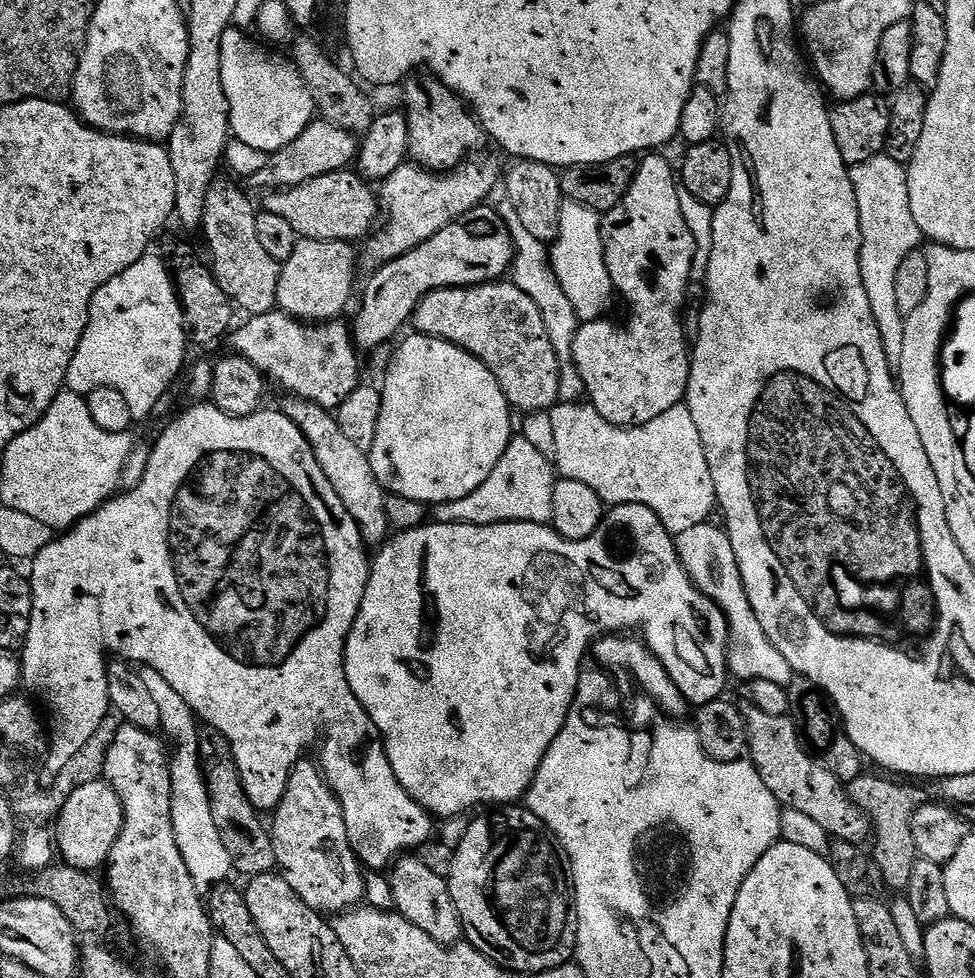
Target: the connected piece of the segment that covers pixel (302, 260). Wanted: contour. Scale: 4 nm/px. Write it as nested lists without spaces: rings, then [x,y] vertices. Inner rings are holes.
[[[297,239],[294,254],[283,261],[276,308],[301,322],[332,322],[344,312],[352,296],[352,283],[356,280],[358,252],[347,240]]]

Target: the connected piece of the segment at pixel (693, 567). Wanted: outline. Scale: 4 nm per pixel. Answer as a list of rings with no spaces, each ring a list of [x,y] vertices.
[[[709,522],[690,526],[690,530],[675,533],[676,553],[689,578],[696,583],[696,588],[724,611],[728,620],[728,670],[733,677],[740,680],[765,680],[768,684],[777,684],[780,690],[787,689],[794,679],[790,662],[778,654],[778,646],[766,638],[750,598],[746,598],[746,586],[738,570],[738,558],[730,542],[727,531],[719,523]]]

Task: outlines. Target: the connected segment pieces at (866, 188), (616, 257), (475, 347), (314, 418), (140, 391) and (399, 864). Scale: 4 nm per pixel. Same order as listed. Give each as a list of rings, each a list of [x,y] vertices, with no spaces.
[[[881,154],[870,158],[870,162],[851,165],[850,171],[854,194],[858,198],[858,218],[862,230],[862,286],[866,286],[866,298],[870,298],[870,311],[874,313],[874,322],[878,322],[878,334],[882,334],[886,362],[896,370],[902,362],[906,316],[898,310],[894,282],[898,282],[898,266],[902,266],[910,253],[917,251],[922,244],[918,222],[914,222],[914,213],[910,211],[908,169],[894,162],[894,158]]]
[[[648,154],[637,163],[634,182],[630,182],[630,190],[614,206],[614,210],[603,213],[600,222],[600,233],[602,234],[602,246],[604,247],[604,261],[606,270],[612,279],[612,287],[622,299],[628,303],[628,321],[619,328],[616,324],[611,324],[608,318],[601,318],[589,324],[580,324],[573,342],[573,365],[577,367],[578,374],[581,375],[582,382],[585,383],[587,392],[587,403],[591,404],[598,414],[606,422],[610,422],[619,428],[637,428],[640,424],[654,422],[658,414],[666,414],[674,406],[685,403],[688,395],[688,383],[690,382],[690,366],[692,365],[692,354],[690,351],[690,340],[684,337],[684,324],[680,321],[680,311],[684,308],[684,299],[688,296],[688,284],[692,280],[692,263],[694,262],[694,234],[690,234],[690,226],[686,226],[686,218],[682,218],[682,206],[678,203],[678,190],[681,185],[678,183],[678,172],[664,154]]]
[[[513,282],[479,284],[473,288],[436,288],[422,298],[412,315],[411,327],[419,335],[433,336],[466,350],[502,386],[517,413],[548,412],[559,396],[558,355],[546,334],[541,311]]]
[[[288,398],[288,401],[282,405],[282,411],[304,435],[310,450],[314,450],[314,458],[318,458],[318,466],[322,466],[322,474],[330,478],[330,486],[334,486],[334,494],[342,498],[342,506],[346,506],[350,518],[354,518],[354,522],[359,526],[365,545],[383,545],[390,536],[386,518],[386,493],[378,478],[374,478],[369,453],[358,450],[358,446],[354,446],[346,439],[342,430],[338,430],[335,415],[327,408],[312,404],[309,400]]]
[[[149,254],[134,262],[130,270],[122,270],[122,274],[110,278],[110,282],[106,282],[94,294],[90,302],[86,334],[82,334],[82,342],[78,342],[78,350],[70,362],[64,382],[67,391],[77,392],[83,397],[87,397],[93,388],[118,390],[118,394],[122,394],[122,398],[126,398],[130,405],[133,421],[140,422],[159,406],[160,399],[167,394],[176,375],[185,371],[184,351],[189,351],[189,348],[180,297],[176,295],[176,286],[172,283],[168,265],[159,255]]]
[[[405,854],[391,865],[390,873],[392,872],[392,877],[389,878],[388,884],[392,887],[392,900],[396,903],[393,904],[395,911],[406,917],[414,926],[418,926],[418,930],[422,930],[425,934],[430,934],[430,938],[434,938],[434,942],[445,946],[461,943],[464,927],[458,918],[458,910],[454,906],[454,898],[450,898],[447,879],[441,873],[439,876],[438,873],[432,872],[431,866],[423,864],[418,857],[419,855],[416,854]]]

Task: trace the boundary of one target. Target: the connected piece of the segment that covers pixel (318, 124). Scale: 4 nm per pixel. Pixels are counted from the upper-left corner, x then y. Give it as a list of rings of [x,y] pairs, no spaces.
[[[316,118],[306,126],[306,130],[302,130],[302,134],[298,134],[298,138],[294,138],[294,142],[271,153],[266,166],[262,166],[258,174],[247,177],[246,184],[249,184],[249,189],[264,188],[263,190],[283,190],[302,186],[302,182],[310,182],[322,174],[345,171],[357,155],[358,140],[353,133],[342,130],[322,118]]]

